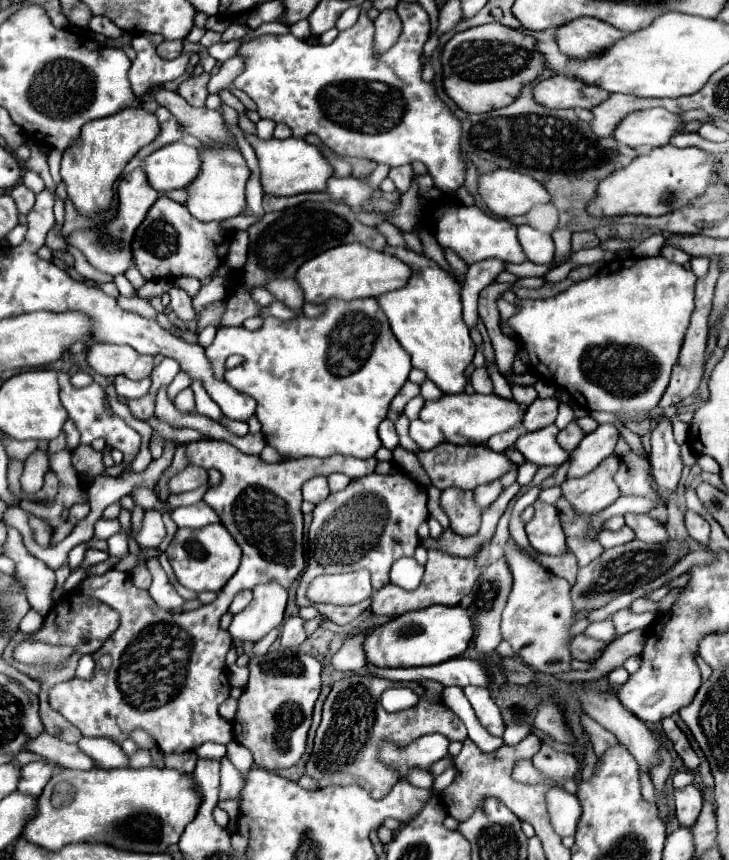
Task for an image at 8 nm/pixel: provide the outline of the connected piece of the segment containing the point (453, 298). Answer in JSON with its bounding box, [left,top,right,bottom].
[376,244,476,394]

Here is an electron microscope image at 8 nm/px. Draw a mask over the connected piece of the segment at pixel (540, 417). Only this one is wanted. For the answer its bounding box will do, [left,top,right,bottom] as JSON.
[524,398,560,432]

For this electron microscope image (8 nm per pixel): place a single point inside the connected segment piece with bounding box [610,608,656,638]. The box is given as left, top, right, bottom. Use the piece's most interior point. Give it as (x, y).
(624, 621)

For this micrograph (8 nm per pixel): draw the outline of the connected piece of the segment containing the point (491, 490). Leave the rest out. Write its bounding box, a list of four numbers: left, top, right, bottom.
[474,480,500,510]

